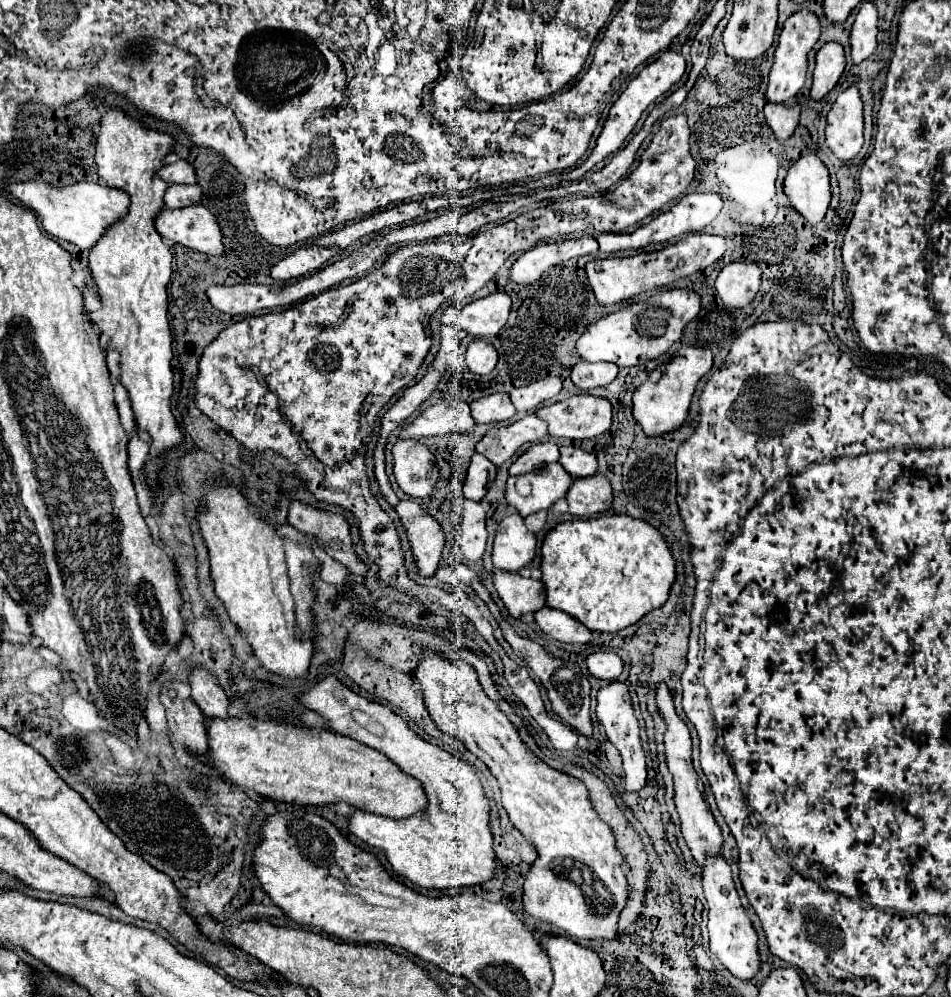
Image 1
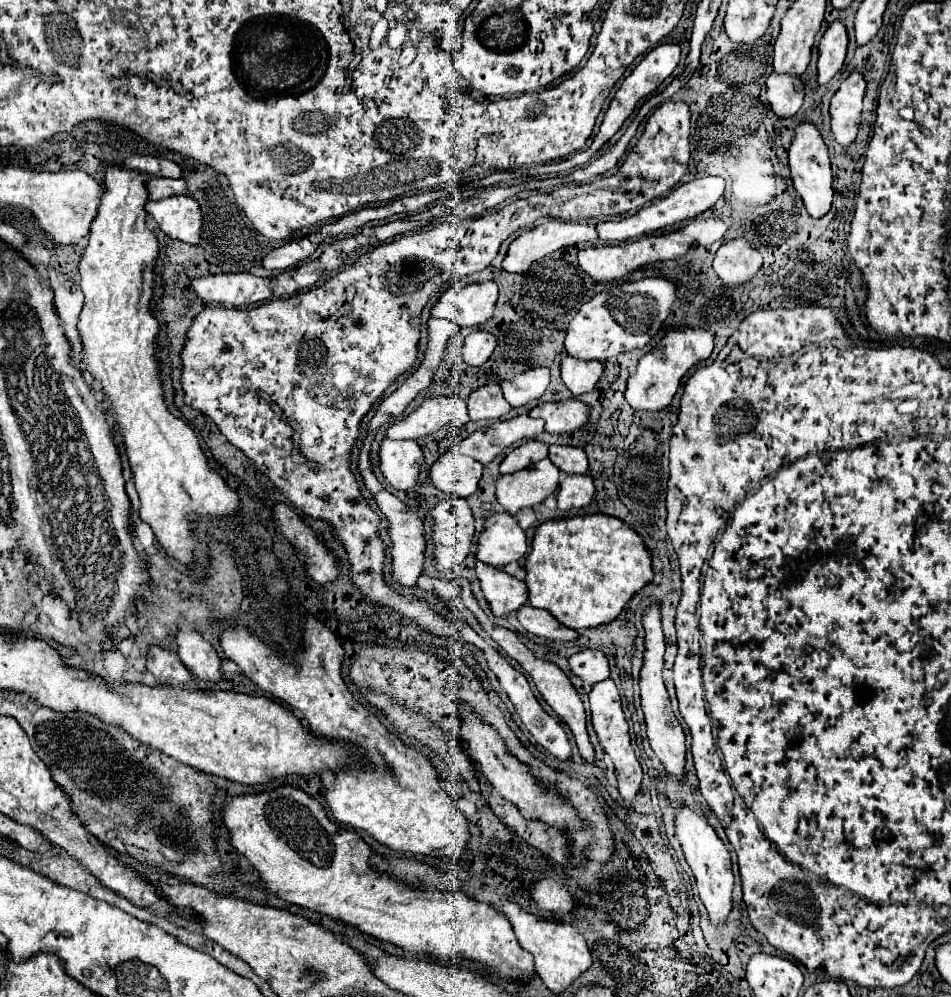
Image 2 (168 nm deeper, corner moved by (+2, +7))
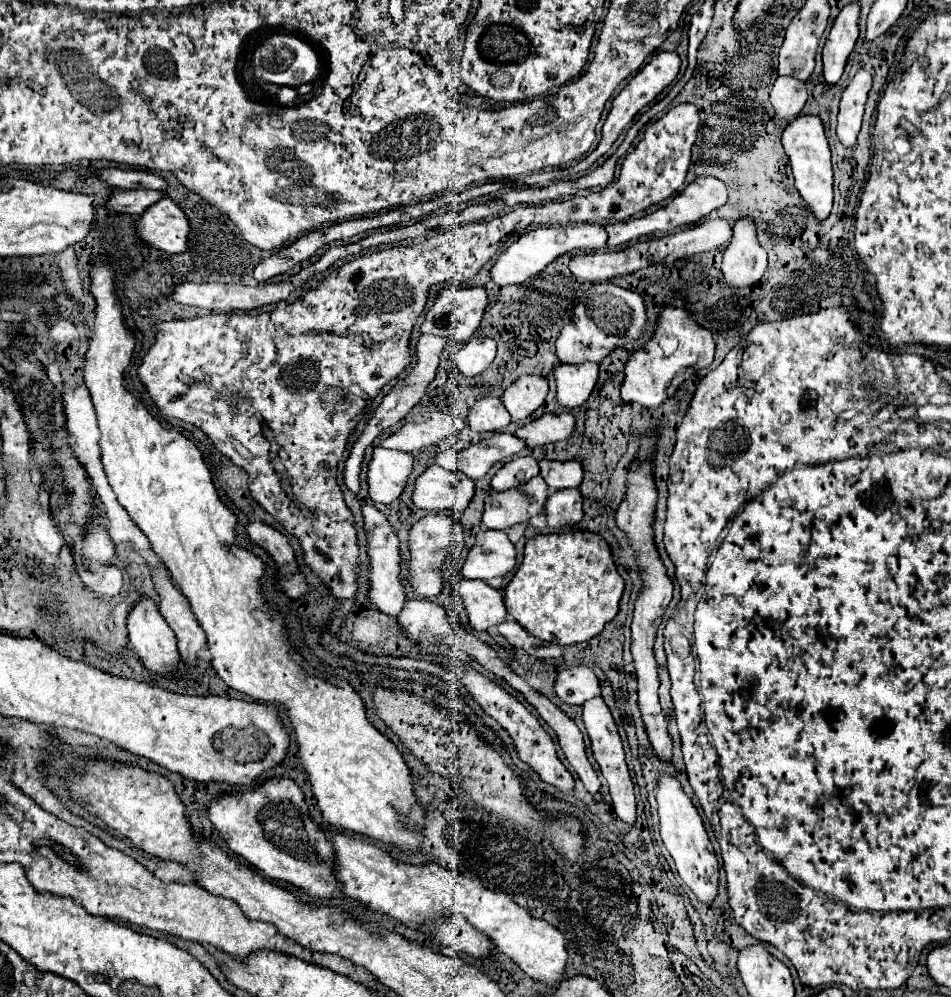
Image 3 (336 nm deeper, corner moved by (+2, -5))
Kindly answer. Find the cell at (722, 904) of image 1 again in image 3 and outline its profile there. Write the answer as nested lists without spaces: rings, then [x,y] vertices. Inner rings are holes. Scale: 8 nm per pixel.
[[[660,776],[656,782],[656,802],[660,818],[660,838],[674,858],[676,870],[686,886],[700,898],[700,902],[710,904],[718,892],[718,860],[712,842],[704,830],[702,818],[694,808],[692,800],[682,790],[682,784],[674,776]]]

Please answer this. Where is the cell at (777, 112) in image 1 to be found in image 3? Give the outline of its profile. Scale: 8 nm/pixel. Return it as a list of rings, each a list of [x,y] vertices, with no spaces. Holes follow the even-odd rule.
[[[778,76],[774,88],[770,92],[770,102],[780,120],[794,120],[800,114],[808,98],[808,88],[804,82],[794,80],[790,76]]]

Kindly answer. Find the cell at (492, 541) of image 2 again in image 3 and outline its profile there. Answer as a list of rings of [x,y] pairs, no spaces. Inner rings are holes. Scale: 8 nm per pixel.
[[[480,530],[474,538],[474,546],[468,550],[462,562],[462,578],[490,580],[494,576],[506,576],[516,566],[514,544],[502,530]]]

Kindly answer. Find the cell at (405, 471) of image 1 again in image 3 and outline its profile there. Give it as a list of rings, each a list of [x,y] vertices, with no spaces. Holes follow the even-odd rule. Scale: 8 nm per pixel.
[[[378,446],[368,464],[368,496],[380,504],[392,504],[402,494],[410,472],[410,454]]]

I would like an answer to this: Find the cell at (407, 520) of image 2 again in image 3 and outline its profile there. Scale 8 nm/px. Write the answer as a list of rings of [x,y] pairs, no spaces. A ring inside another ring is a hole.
[[[362,506],[362,516],[364,516],[364,532],[366,532],[366,548],[368,548],[368,600],[370,604],[386,614],[386,616],[398,616],[402,610],[406,596],[404,596],[404,586],[400,582],[400,548],[398,548],[398,536],[392,532],[390,522],[386,516],[376,510],[374,506]]]

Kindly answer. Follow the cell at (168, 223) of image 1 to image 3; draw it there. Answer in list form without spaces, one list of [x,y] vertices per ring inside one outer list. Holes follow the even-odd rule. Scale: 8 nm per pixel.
[[[168,198],[152,204],[136,222],[138,236],[152,248],[166,254],[178,254],[186,250],[186,236],[190,224],[186,214]]]

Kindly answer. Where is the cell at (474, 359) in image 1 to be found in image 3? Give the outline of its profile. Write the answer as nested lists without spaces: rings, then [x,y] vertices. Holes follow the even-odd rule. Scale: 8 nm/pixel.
[[[472,338],[456,354],[454,364],[464,376],[482,374],[496,356],[496,342],[492,338]]]

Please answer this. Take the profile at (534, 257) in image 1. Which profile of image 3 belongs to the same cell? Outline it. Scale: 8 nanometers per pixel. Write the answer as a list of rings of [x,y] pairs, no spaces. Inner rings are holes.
[[[580,224],[580,226],[544,226],[520,236],[514,244],[510,244],[490,268],[490,278],[498,286],[522,284],[526,278],[544,270],[558,256],[572,250],[600,250],[606,246],[606,230],[600,224]]]

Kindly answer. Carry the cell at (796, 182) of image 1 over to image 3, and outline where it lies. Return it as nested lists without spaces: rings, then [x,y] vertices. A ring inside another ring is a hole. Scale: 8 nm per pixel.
[[[806,114],[794,118],[782,132],[782,146],[790,158],[792,174],[796,178],[796,188],[806,204],[812,208],[818,220],[824,220],[832,210],[832,164],[830,164],[830,146],[824,136],[824,126],[820,116]]]

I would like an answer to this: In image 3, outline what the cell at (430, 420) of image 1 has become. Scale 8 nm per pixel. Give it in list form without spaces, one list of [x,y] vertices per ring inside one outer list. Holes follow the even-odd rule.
[[[424,412],[408,420],[402,428],[398,428],[386,440],[382,440],[380,446],[390,448],[390,450],[416,452],[464,428],[466,428],[466,422],[458,416],[452,416],[446,412]]]

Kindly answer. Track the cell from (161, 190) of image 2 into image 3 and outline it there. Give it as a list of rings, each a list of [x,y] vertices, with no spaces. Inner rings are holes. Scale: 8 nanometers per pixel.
[[[116,190],[110,194],[106,206],[118,214],[142,214],[162,196],[164,192],[156,190]]]

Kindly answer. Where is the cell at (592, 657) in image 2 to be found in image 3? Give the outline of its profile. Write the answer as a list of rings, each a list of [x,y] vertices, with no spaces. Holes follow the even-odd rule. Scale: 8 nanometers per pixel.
[[[572,666],[564,668],[554,682],[556,696],[574,706],[582,706],[586,700],[600,696],[600,684],[590,666]]]

